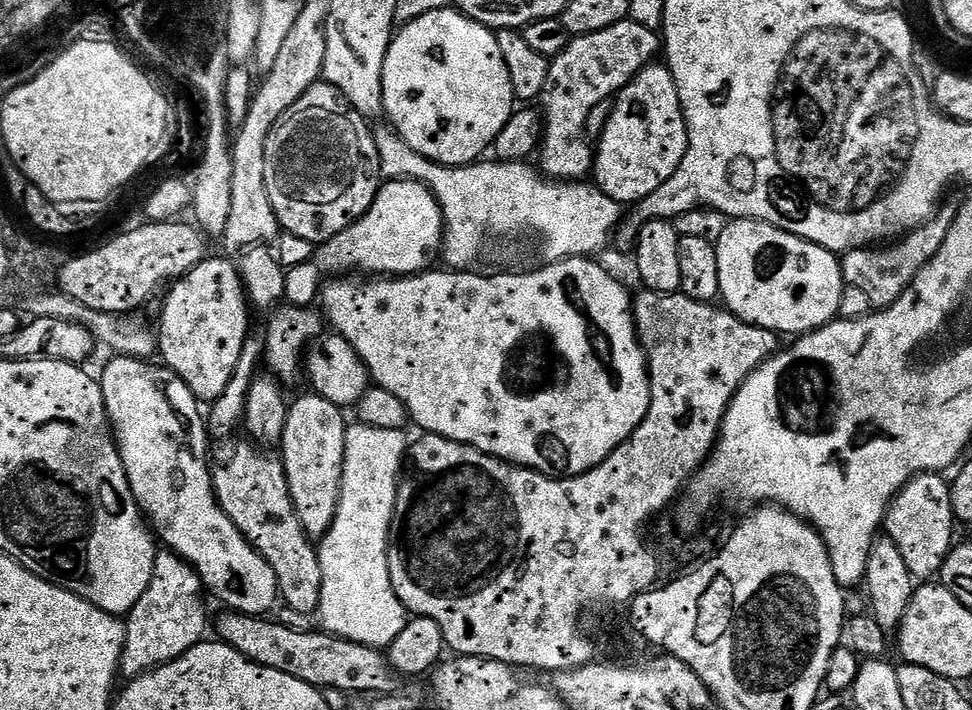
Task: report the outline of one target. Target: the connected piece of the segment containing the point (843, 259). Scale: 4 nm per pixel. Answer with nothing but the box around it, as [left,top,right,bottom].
[839,207,954,309]

